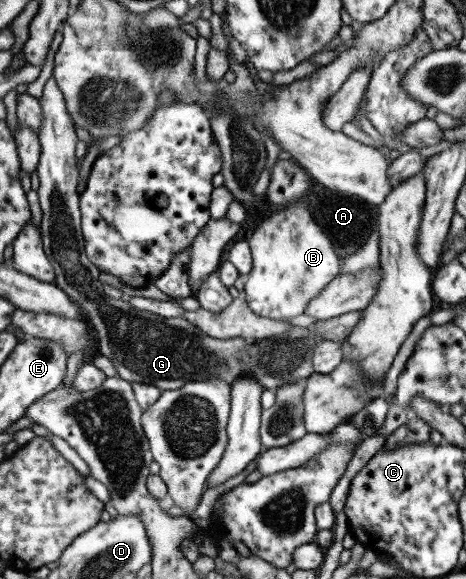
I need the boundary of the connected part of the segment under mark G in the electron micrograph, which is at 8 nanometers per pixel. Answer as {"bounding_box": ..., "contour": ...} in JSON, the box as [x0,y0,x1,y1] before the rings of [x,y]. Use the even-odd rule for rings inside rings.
{"bounding_box":[35,77,323,391],"contour":[[[49,77],[43,86],[42,96],[39,98],[42,110],[41,121],[39,129],[36,131],[39,140],[39,159],[35,168],[39,182],[36,192],[41,212],[40,240],[42,240],[44,254],[55,274],[54,284],[83,310],[84,320],[90,325],[96,338],[97,354],[105,356],[112,363],[117,376],[129,383],[142,382],[156,386],[163,391],[174,390],[187,382],[198,382],[212,377],[224,379],[230,385],[235,378],[242,374],[248,375],[250,378],[257,378],[263,390],[274,391],[283,384],[305,379],[309,374],[312,374],[313,346],[323,339],[313,332],[312,324],[308,327],[294,326],[288,332],[283,332],[278,336],[260,338],[257,344],[256,339],[250,341],[242,337],[212,338],[204,334],[196,325],[192,326],[184,317],[161,318],[157,314],[130,306],[122,298],[110,299],[104,294],[102,284],[98,280],[99,270],[87,259],[80,232],[79,194],[75,189],[78,180],[78,162],[74,158],[77,140],[76,133],[74,133],[75,126],[66,112],[62,94],[58,90],[55,80]]]}

